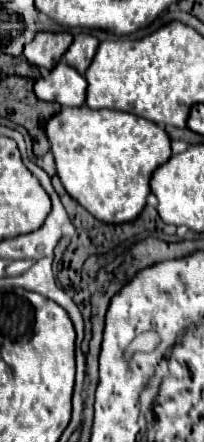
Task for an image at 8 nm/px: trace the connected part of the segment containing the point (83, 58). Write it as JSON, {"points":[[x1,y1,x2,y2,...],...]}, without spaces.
{"points":[[77,34,73,44,69,46,69,50,65,52,65,60,69,66,77,68,77,72,85,74,85,70,89,68,93,56,95,56,95,50,99,46,99,40,91,34]]}

